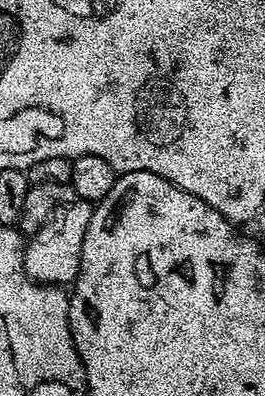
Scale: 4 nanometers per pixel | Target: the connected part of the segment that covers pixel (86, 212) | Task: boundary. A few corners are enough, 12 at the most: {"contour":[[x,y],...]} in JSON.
{"contour":[[92,201],[52,213],[26,241],[37,284],[74,285]]}

